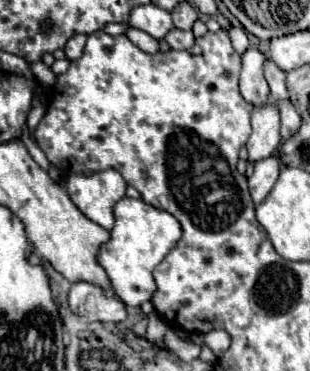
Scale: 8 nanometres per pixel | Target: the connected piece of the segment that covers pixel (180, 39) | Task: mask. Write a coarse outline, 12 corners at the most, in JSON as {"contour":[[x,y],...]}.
{"contour":[[172,30],[166,42],[172,50],[194,46],[194,34]]}

